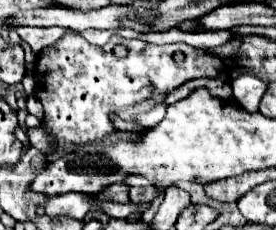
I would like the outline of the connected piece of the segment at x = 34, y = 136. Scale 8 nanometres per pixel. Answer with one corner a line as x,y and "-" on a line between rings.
28,128
28,142
40,152
46,150
46,134
44,128

